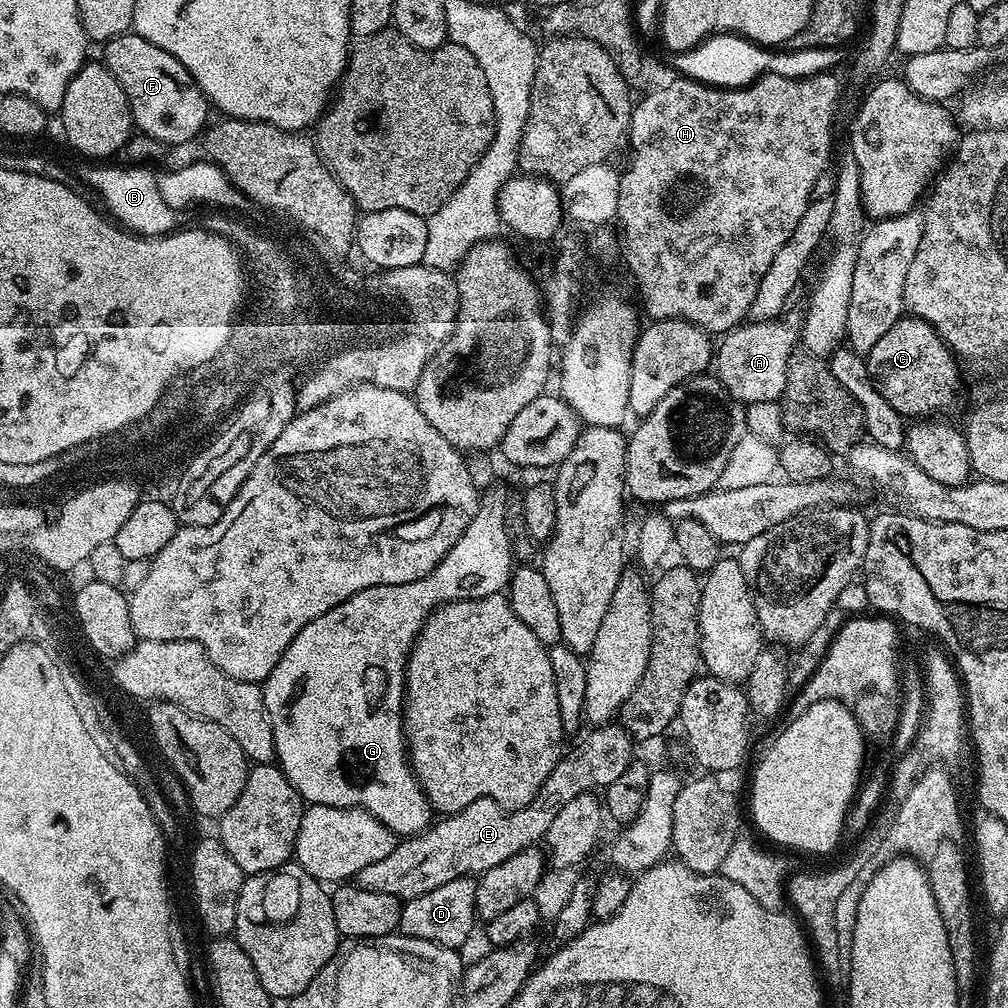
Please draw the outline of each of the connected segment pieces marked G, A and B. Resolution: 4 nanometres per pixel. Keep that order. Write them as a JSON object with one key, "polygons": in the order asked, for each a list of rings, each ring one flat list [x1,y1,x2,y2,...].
{"polygons":[[[493,486,485,488,480,492,480,505,476,511,476,517,472,519,472,527,466,529,462,538,454,542,454,546,442,558,440,567,434,569,431,576,423,576,414,582,402,582,401,584,379,584,372,586,368,590,358,590,351,600,342,602,334,606,334,610,326,610,314,622,302,626,290,642,290,646,282,654,278,666,268,675,268,679,263,681,264,705,268,711,268,719,272,721,272,741,276,747,275,759,279,767,284,769,286,778,298,790,298,794,308,804,321,804,322,806,338,806,339,808,361,808,370,813,374,818,378,818,391,832,396,833,397,837,407,838,415,836,429,827,430,821,434,816,434,809,428,803,428,795,420,788,416,781,416,775,412,772,412,765,408,758,408,750,404,739,404,718,402,709,404,706,404,669,408,666,408,656,412,653,412,648,416,644,418,634,424,628,434,609,441,604,449,604,455,600,477,600,503,593,508,587,509,577,514,571,514,559,511,552,509,538,504,536,506,504,510,495,509,489]],[[777,318,744,322,723,337,714,352,714,375,728,394,747,406,754,402,779,401,788,385,788,363,798,348,798,328]],[[102,166,102,174,98,176,102,184,95,195,105,198,108,204,107,215,117,225,138,236,167,236,177,231,180,228,178,218,172,213,172,209,167,208,166,201,158,190,157,173,151,172,153,169,148,166,127,167]]]}

